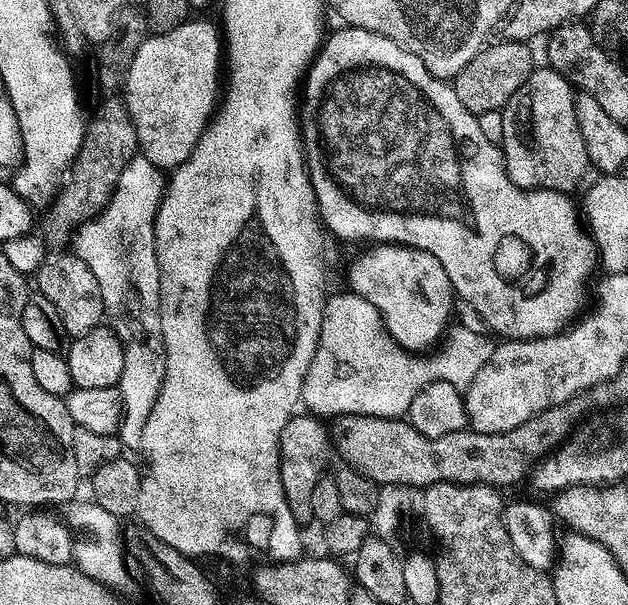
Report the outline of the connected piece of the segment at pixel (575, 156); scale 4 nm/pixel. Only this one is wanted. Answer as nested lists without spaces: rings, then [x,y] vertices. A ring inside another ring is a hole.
[[[551,68],[533,69],[532,74],[526,80],[526,84],[522,84],[522,88],[518,88],[518,92],[514,92],[514,96],[510,96],[510,100],[505,104],[502,117],[504,119],[500,122],[500,138],[498,137],[499,145],[504,151],[504,170],[510,176],[510,180],[514,184],[518,184],[518,188],[523,190],[553,190],[559,194],[566,194],[569,196],[575,195],[575,190],[581,189],[580,181],[584,178],[584,173],[589,173],[590,163],[588,160],[588,153],[586,152],[586,140],[582,136],[582,128],[579,124],[579,116],[577,114],[577,91],[570,85],[570,83],[558,71]]]

